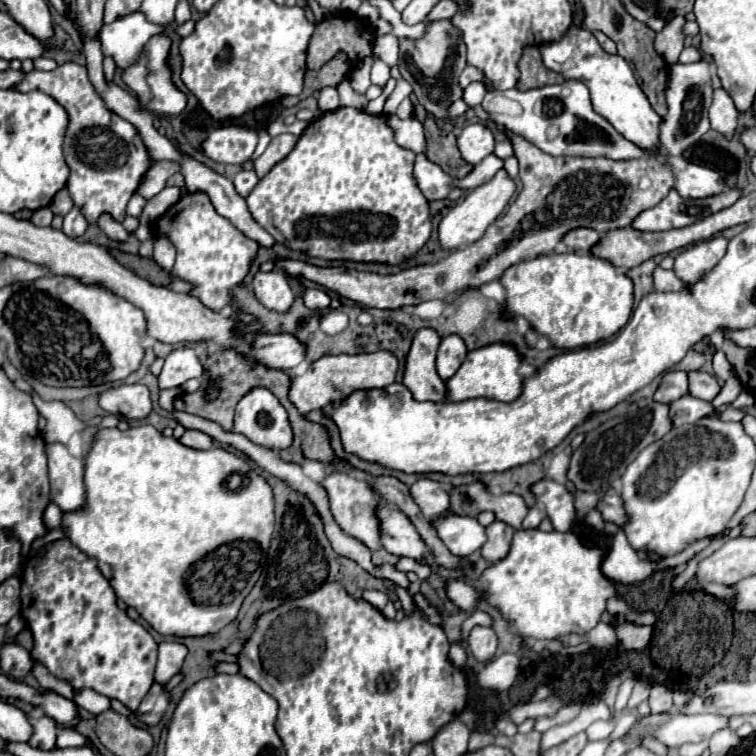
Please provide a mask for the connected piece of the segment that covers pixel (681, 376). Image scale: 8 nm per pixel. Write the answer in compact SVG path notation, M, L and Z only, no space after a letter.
M670 371L662 377L662 383L654 395L654 401L672 403L680 397L688 395L688 375L684 371Z

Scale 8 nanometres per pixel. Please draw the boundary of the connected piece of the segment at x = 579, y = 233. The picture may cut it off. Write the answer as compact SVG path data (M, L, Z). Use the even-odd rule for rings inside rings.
M576 229L576 231L570 231L566 237L564 237L564 245L570 249L570 251L580 251L580 253L586 253L590 255L592 253L592 247L600 241L600 233L598 231L592 231L592 229Z

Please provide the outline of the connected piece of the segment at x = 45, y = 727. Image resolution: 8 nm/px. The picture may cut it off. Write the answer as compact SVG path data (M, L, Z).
M48 717L30 719L30 725L32 725L34 733L28 739L28 745L36 747L36 749L42 749L42 751L56 749L56 735L58 735L58 731L56 731L56 725Z

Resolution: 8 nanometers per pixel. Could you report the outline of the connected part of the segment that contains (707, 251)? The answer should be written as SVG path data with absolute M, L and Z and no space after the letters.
M724 237L694 243L674 257L672 271L678 279L692 283L692 279L700 279L700 275L706 275L714 267L714 263L718 263L724 257L726 245L728 241Z

